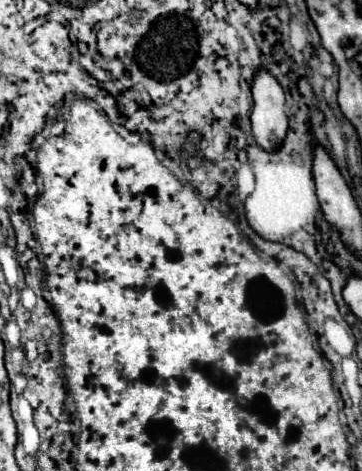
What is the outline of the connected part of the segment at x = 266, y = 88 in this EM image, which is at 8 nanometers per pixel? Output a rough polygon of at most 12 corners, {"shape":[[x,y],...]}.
{"shape":[[259,68],[251,82],[257,144],[275,150],[287,132],[285,94]]}

